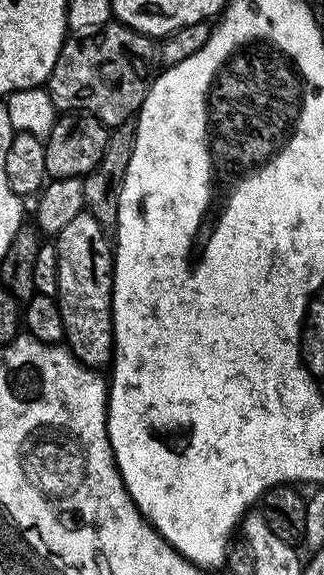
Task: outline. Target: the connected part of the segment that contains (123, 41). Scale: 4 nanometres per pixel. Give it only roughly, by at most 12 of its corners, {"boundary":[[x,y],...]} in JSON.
{"boundary":[[109,22],[68,35],[45,87],[108,129],[138,113],[157,44]]}

